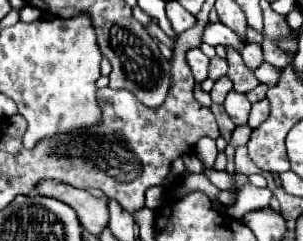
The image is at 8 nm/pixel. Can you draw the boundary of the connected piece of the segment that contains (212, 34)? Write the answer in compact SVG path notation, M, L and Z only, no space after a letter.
M211 23L205 33L203 33L203 43L209 43L209 45L229 45L233 49L241 49L245 47L247 39L241 39L241 35L237 35L235 31L229 31L229 27L225 27L223 23Z

